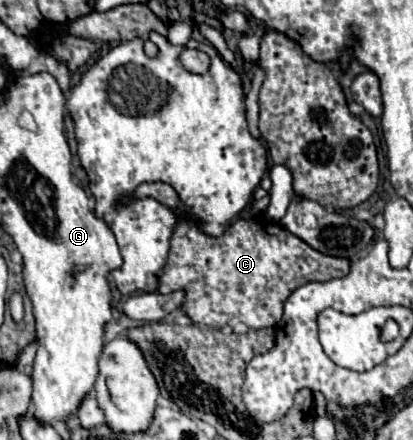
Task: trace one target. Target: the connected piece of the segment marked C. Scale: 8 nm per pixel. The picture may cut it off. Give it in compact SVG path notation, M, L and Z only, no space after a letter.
M184 215L172 233L172 245L160 293L184 291L182 311L196 325L226 327L244 323L252 329L274 327L282 319L282 305L290 291L310 281L330 281L350 271L350 261L330 257L286 231L278 223L260 225L254 219L234 221L224 235L206 235L200 223Z

